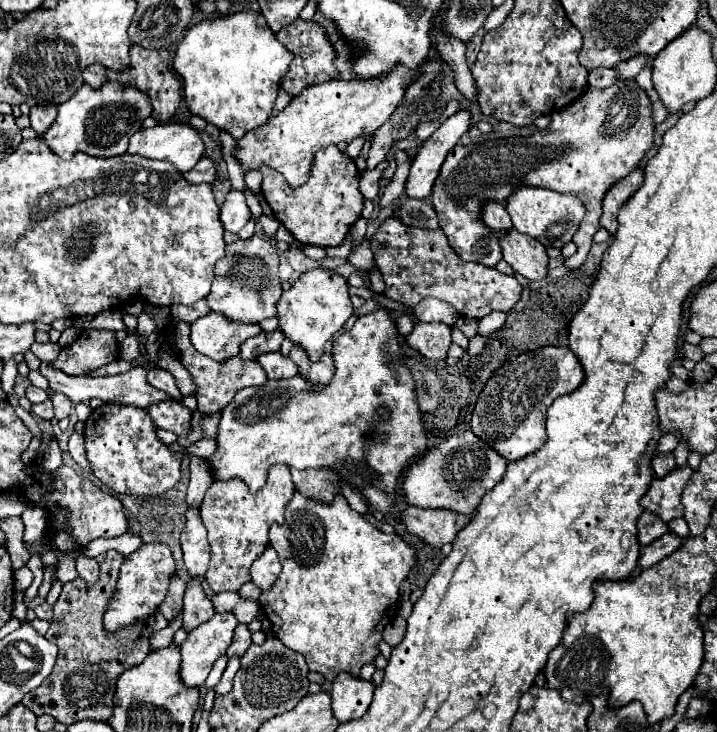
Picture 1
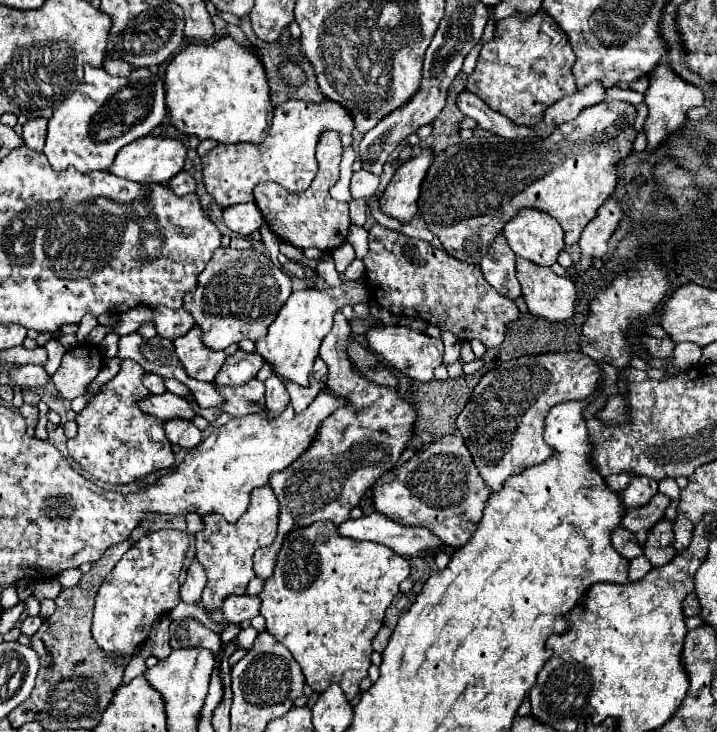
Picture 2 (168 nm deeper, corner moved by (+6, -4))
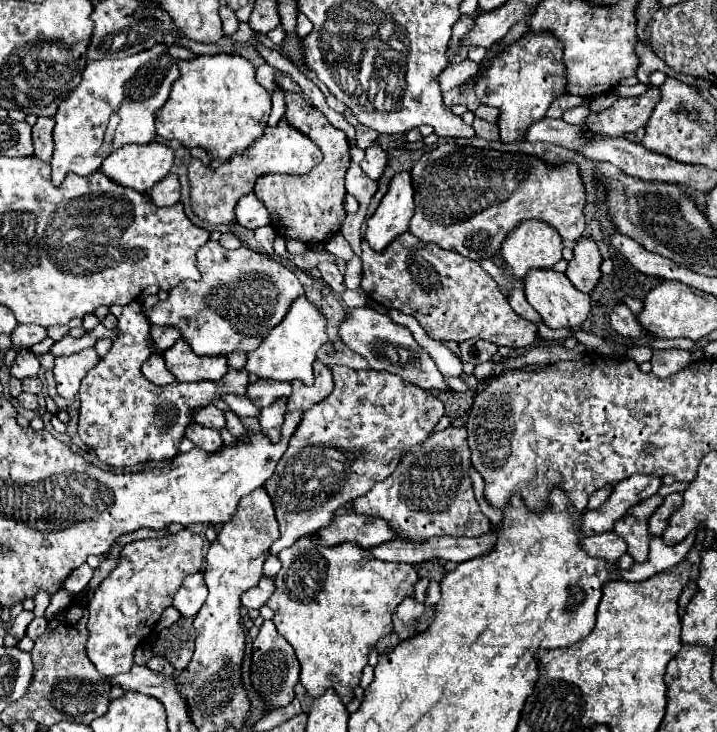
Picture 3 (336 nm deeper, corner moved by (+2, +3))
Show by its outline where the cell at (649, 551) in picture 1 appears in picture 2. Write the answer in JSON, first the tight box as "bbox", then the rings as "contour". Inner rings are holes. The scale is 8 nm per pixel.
{"bbox":[644,520,676,566],"contour":[[[662,520],[658,522],[650,532],[648,540],[644,544],[644,556],[652,562],[652,566],[664,566],[676,556],[674,548],[674,534],[672,534],[672,522]]]}

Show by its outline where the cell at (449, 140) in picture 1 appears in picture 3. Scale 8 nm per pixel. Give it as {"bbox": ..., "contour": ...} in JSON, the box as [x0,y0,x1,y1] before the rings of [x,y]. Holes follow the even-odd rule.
{"bbox":[366,173,414,253],"contour":[[[398,173],[388,187],[382,203],[368,219],[366,229],[366,243],[376,251],[382,253],[386,245],[390,245],[398,235],[408,231],[410,219],[414,215],[414,189],[410,173]]]}

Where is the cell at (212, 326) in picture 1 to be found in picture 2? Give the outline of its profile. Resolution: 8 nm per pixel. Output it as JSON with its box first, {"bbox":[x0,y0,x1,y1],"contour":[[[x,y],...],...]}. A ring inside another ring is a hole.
{"bbox":[174,326,240,382],"contour":[[[194,326],[188,334],[178,336],[174,340],[174,346],[186,372],[192,378],[204,382],[214,382],[214,376],[220,372],[224,360],[240,348],[238,344],[232,344],[220,352],[206,348],[206,344],[202,344],[202,330],[198,326]]]}

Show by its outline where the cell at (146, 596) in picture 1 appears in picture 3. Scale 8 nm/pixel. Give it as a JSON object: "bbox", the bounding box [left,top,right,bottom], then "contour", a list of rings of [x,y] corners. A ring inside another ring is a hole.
{"bbox":[86,529,202,677],"contour":[[[182,529],[162,539],[132,541],[122,547],[118,567],[102,581],[88,603],[88,641],[86,655],[94,667],[110,677],[126,673],[134,665],[134,651],[146,639],[162,611],[172,605],[174,593],[182,581],[202,569],[202,537],[190,529]]]}

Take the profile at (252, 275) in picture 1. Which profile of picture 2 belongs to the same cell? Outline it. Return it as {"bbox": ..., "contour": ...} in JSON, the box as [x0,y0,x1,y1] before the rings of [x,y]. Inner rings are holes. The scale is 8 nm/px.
{"bbox":[184,248,290,350],"contour":[[[218,248],[206,270],[198,276],[196,290],[184,296],[184,308],[202,328],[204,344],[214,350],[224,350],[242,338],[250,338],[254,342],[262,338],[290,294],[290,276],[276,268],[268,256],[254,248]]]}

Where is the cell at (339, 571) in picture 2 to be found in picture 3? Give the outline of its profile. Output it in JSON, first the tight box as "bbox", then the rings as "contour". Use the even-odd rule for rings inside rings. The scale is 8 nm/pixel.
{"bbox":[268,537,418,703],"contour":[[[302,537],[292,547],[278,553],[282,569],[276,575],[276,591],[268,599],[268,607],[274,611],[274,625],[278,633],[294,647],[300,661],[300,683],[306,687],[310,697],[320,697],[326,689],[334,689],[342,703],[354,699],[354,689],[360,683],[364,665],[368,665],[368,655],[374,645],[390,635],[392,615],[406,597],[414,597],[414,585],[418,583],[418,573],[410,563],[386,563],[370,557],[370,551],[358,545],[336,545],[322,547],[312,541],[312,537]]]}

